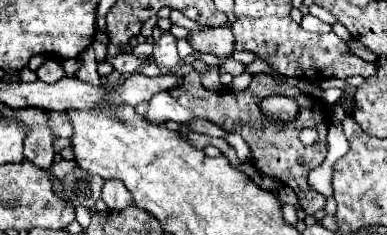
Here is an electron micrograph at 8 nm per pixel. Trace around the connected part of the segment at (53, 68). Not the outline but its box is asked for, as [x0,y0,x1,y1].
[36,58,66,82]

